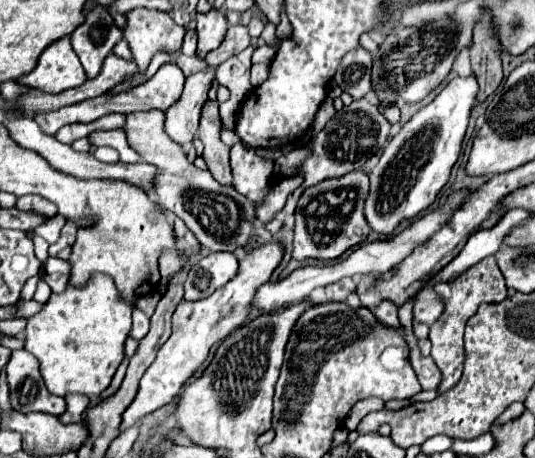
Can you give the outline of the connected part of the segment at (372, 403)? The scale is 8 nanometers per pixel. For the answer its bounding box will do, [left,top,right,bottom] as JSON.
[344,398,385,432]

